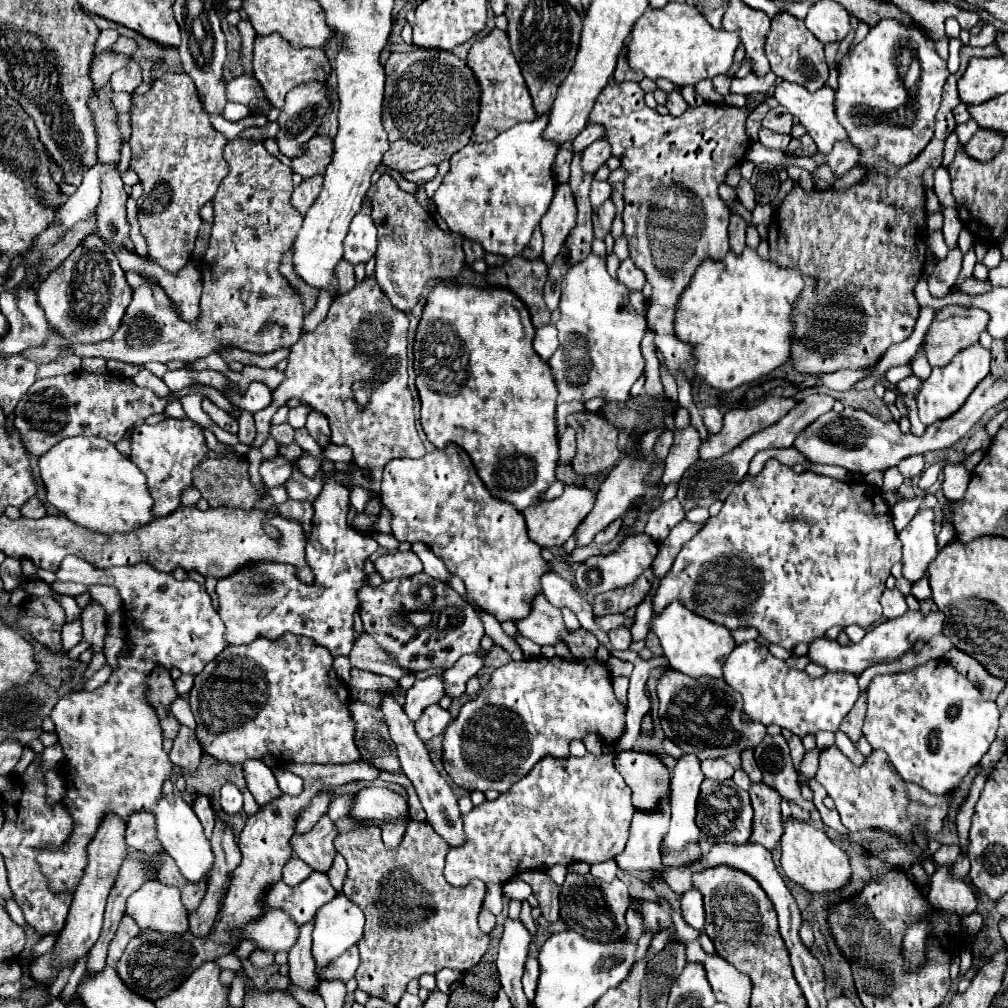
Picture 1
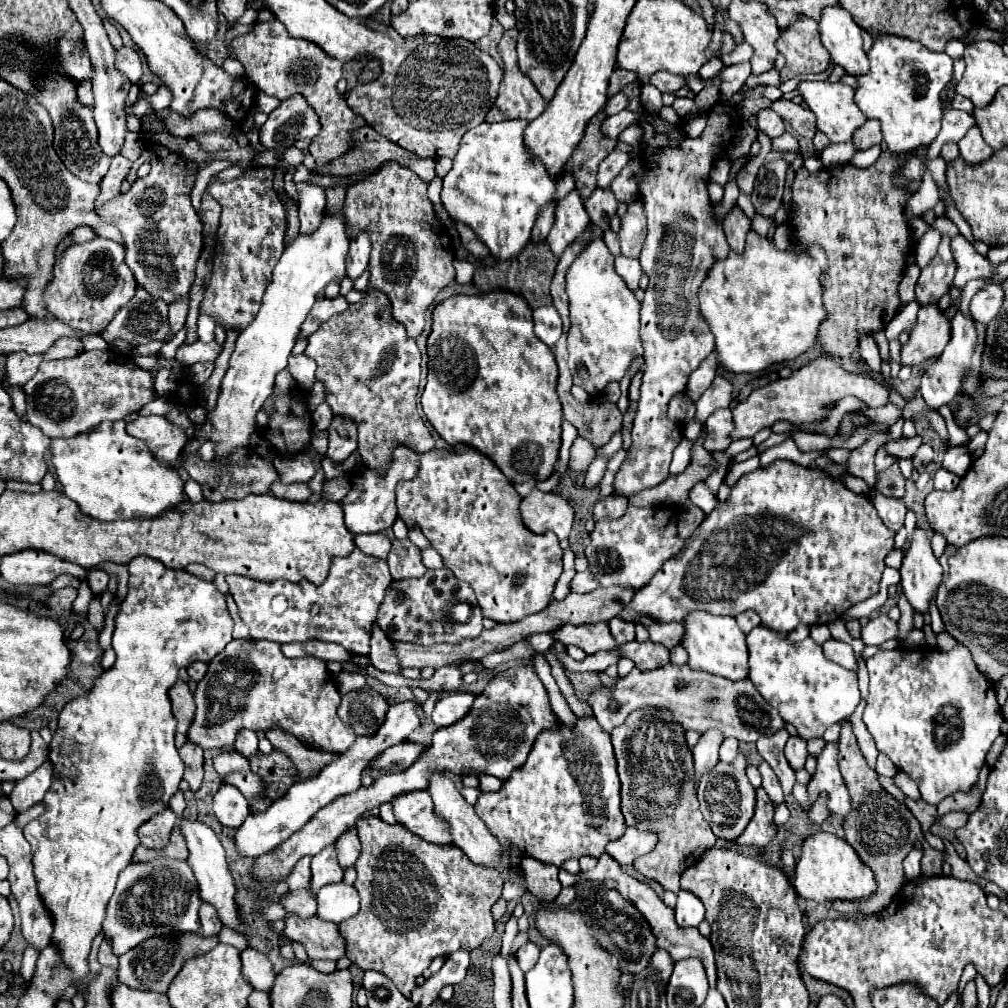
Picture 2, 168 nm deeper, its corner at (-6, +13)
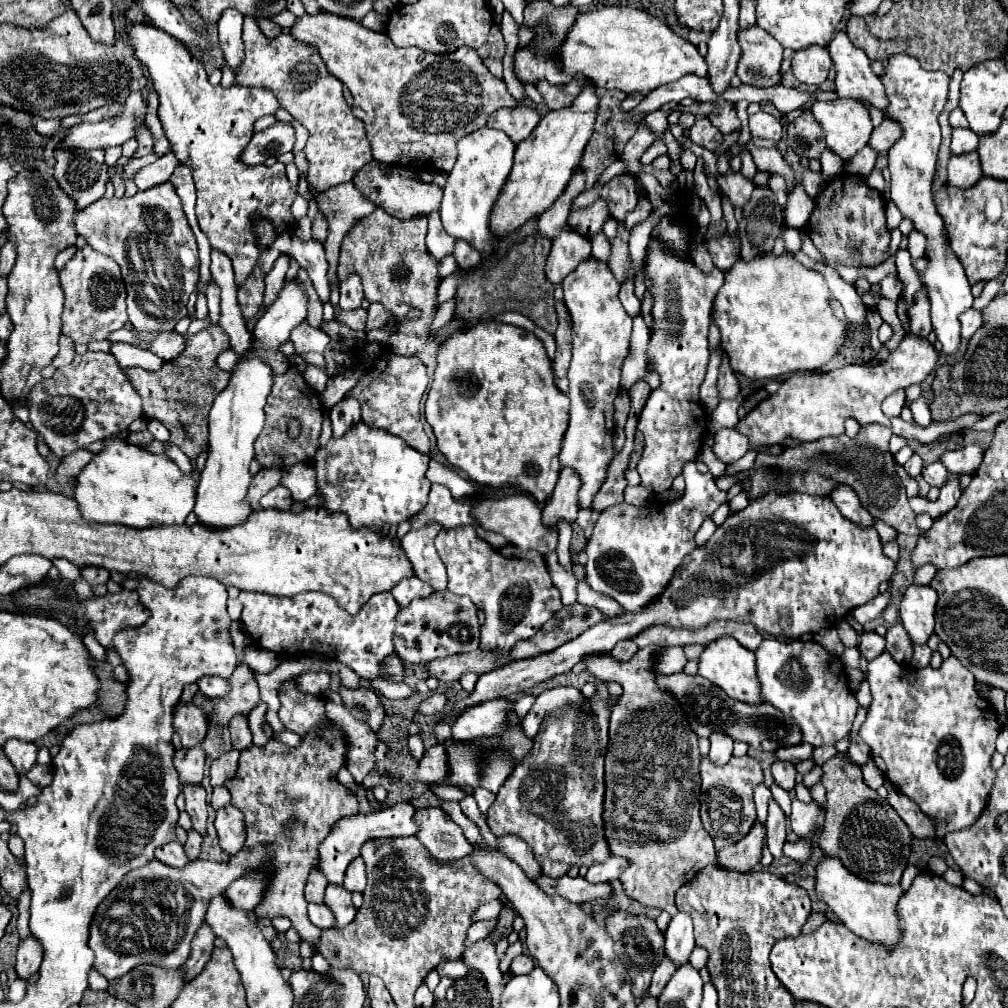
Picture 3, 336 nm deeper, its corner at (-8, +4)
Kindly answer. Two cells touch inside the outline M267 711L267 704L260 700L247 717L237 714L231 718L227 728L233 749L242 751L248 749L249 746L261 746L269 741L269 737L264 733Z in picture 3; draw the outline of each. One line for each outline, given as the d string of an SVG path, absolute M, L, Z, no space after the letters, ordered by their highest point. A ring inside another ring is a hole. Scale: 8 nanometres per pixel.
M260 700L247 715L248 725L253 736L253 745L255 746L261 746L269 741L269 737L264 733L264 726L266 726L267 722L267 711L267 704Z
M237 714L228 723L229 735L233 749L242 751L253 745L253 736L250 732L247 717Z

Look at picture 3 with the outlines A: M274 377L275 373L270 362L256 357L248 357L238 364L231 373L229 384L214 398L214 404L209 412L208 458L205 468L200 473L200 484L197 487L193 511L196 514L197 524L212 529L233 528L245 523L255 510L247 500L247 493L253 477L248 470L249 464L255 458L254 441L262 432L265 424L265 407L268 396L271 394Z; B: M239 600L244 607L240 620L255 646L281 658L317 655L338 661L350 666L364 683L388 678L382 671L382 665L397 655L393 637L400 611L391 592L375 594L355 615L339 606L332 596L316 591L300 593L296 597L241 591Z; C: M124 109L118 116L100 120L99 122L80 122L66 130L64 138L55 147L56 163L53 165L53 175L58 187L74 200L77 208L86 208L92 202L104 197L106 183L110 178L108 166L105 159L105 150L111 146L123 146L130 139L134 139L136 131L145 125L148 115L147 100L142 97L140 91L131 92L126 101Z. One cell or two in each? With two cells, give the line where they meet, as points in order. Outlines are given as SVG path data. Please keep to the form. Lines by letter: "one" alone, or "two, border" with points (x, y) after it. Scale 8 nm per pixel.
A: one
B: one
C: two, border (56, 150), (58, 148), (60, 150), (87, 151), (97, 148), (104, 150)

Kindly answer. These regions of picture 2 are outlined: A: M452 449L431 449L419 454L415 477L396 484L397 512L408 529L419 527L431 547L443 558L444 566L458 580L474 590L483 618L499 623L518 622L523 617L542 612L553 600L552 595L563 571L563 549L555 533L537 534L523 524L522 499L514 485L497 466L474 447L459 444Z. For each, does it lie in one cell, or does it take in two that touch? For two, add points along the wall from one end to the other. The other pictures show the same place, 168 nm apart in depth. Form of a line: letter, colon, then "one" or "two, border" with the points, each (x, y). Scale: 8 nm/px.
A: one

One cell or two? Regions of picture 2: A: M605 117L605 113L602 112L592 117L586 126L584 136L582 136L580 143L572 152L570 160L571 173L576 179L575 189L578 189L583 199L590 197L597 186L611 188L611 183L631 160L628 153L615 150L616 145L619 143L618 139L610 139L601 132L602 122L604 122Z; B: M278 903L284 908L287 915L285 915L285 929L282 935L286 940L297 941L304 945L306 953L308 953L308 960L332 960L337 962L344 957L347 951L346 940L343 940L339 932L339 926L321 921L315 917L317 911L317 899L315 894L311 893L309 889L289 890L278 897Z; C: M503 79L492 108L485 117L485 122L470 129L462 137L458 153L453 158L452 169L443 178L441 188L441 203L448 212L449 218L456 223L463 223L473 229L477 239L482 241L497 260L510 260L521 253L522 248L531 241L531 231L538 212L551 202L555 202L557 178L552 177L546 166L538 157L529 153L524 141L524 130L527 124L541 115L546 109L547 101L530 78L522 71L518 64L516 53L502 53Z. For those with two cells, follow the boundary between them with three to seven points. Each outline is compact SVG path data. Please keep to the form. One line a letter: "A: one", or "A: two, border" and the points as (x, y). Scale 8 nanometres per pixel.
A: two, border (614, 150), (599, 163), (596, 173), (597, 185)
B: two, border (287, 915), (294, 914), (303, 919), (314, 916)
C: two, border (485, 122), (498, 122), (512, 118), (522, 118), (528, 122)

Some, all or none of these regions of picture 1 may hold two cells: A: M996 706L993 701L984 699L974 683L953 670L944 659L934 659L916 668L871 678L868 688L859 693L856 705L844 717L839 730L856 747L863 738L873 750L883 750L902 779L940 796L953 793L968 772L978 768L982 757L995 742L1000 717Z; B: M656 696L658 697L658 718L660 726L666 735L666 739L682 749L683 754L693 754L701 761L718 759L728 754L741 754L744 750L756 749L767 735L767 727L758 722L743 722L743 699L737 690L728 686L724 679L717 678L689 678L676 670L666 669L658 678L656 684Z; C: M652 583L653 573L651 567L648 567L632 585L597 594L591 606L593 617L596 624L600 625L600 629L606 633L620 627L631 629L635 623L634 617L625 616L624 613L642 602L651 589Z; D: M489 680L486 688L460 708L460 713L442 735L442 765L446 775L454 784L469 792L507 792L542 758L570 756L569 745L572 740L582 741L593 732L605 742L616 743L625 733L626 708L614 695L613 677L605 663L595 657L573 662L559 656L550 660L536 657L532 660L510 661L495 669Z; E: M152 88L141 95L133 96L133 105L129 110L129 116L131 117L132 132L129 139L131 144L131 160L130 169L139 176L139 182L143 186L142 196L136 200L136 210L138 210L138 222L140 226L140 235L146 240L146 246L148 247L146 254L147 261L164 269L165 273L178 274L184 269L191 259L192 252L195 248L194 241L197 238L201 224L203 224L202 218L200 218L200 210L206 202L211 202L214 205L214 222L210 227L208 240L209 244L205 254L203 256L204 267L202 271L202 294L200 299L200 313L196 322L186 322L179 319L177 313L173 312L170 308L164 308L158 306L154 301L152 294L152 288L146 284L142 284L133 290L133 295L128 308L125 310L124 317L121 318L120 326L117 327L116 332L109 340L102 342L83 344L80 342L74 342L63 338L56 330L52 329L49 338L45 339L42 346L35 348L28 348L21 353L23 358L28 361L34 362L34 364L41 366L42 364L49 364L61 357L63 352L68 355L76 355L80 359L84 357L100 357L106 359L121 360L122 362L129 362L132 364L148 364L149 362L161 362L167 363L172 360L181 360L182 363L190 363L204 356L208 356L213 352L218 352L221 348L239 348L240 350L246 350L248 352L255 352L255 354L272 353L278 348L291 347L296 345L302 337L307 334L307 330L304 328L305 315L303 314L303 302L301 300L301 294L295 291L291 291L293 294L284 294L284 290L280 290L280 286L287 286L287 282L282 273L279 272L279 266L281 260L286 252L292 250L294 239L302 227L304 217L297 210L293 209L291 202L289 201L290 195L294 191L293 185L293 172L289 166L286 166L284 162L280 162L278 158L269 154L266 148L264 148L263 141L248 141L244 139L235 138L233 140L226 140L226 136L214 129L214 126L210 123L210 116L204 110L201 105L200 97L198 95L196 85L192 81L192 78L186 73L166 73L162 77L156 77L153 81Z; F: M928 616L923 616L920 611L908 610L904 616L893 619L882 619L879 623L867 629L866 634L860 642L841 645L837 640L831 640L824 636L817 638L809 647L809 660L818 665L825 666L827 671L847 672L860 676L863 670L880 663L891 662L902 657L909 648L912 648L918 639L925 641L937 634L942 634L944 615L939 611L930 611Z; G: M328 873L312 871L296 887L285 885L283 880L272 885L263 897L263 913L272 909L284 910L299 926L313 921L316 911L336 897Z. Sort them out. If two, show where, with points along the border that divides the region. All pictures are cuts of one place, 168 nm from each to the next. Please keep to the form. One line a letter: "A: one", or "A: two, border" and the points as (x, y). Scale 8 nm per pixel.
A: two, border (865, 691), (864, 714), (862, 737)
B: one
C: two, border (623, 614), (608, 614), (595, 618)
D: one
E: two, border (229, 141), (222, 152), (223, 158), (228, 165), (228, 172), (216, 187), (211, 201)
F: one
G: one

